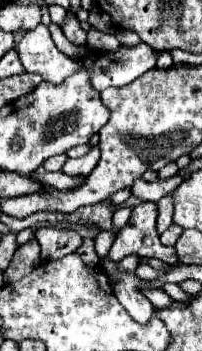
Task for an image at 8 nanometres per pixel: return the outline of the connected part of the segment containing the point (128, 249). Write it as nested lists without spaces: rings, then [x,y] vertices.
[[[142,202],[132,208],[130,220],[118,232],[108,256],[110,260],[122,260],[124,256],[136,252],[142,258],[158,258],[166,264],[176,264],[178,256],[174,246],[164,246],[156,232],[156,204]]]

